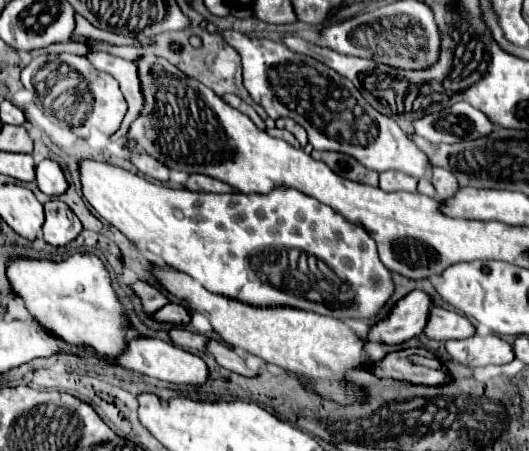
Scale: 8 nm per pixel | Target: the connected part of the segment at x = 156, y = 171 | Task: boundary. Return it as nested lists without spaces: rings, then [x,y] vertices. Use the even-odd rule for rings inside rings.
[[[133,152],[133,158],[131,162],[137,166],[137,170],[141,170],[143,174],[155,178],[155,180],[167,180],[169,178],[169,170],[157,162],[155,158],[149,158],[147,154],[141,154],[141,152]]]

